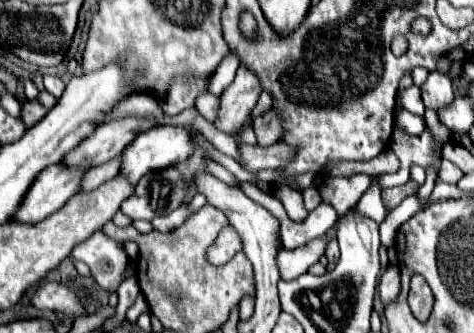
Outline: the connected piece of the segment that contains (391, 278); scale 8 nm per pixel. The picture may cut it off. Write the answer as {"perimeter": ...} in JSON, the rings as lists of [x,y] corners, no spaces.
{"perimeter":[[[389,263],[389,267],[379,279],[379,295],[381,301],[387,305],[397,297],[397,293],[399,293],[399,267],[395,263]]]}

